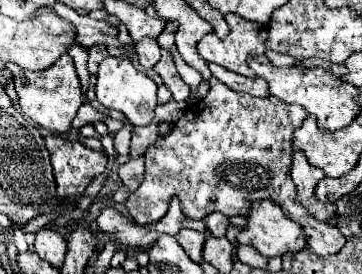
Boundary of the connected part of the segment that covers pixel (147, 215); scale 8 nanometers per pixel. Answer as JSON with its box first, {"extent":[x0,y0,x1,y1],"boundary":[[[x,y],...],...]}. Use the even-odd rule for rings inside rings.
{"extent":[125,77,345,255],"boundary":[[[211,77],[209,83],[211,83],[209,93],[195,105],[189,105],[183,117],[173,125],[171,133],[147,149],[145,179],[139,185],[139,189],[125,201],[125,207],[133,217],[133,221],[137,225],[151,225],[161,221],[173,197],[181,201],[181,211],[191,219],[205,219],[213,211],[221,211],[227,217],[249,215],[251,201],[271,199],[283,209],[283,213],[289,219],[297,221],[305,229],[307,245],[311,247],[313,253],[317,255],[339,253],[345,245],[341,231],[335,225],[313,219],[313,215],[307,213],[307,209],[299,205],[293,197],[295,185],[289,177],[289,169],[293,163],[293,131],[301,127],[303,119],[307,117],[307,111],[299,105],[289,105],[275,97],[253,97],[237,93],[219,83],[215,77]]]}

